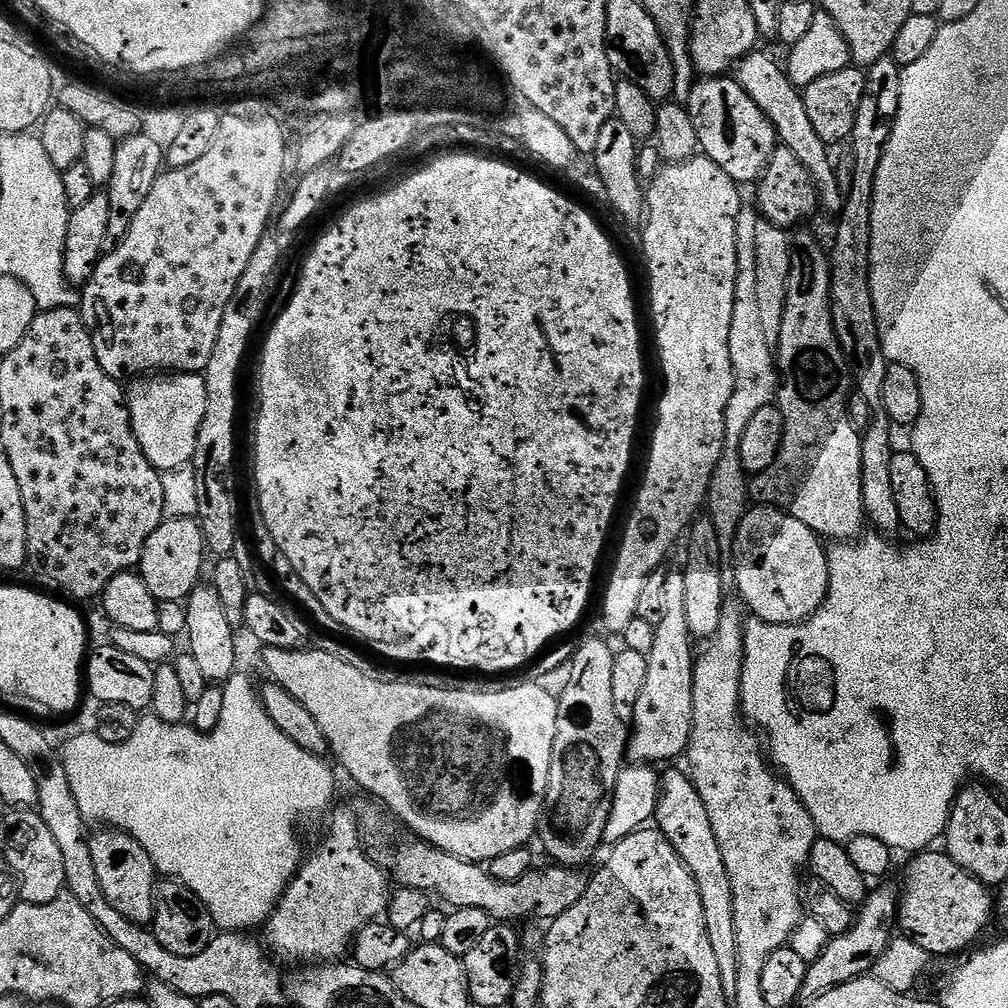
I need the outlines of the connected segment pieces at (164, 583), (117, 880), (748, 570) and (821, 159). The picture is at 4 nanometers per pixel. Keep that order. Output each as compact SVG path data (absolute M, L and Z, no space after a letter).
M165 519L158 530L147 539L138 570L150 594L161 600L187 601L189 594L201 581L201 566L206 561L204 533L195 519Z
M105 827L104 832L93 831L90 836L90 855L94 857L94 874L98 874L98 886L102 886L102 894L106 894L106 902L130 918L130 922L151 925L154 918L154 902L156 901L156 885L158 873L150 854L142 850L142 846L125 832L117 832L115 828Z
M756 506L745 512L744 520L738 526L736 531L736 541L734 542L734 562L736 570L734 573L734 588L740 591L740 596L744 599L746 607L752 611L751 615L758 620L765 620L768 624L801 624L803 620L809 620L822 606L822 602L828 593L828 583L830 582L830 574L828 573L828 554L825 545L822 543L821 537L811 532L802 522L798 522L798 518L794 518L790 514L781 512L778 508L770 508L767 506Z
M760 51L747 52L736 63L734 78L742 86L742 90L746 90L750 98L754 98L758 110L762 110L766 118L770 118L777 141L783 147L789 148L798 157L798 162L802 162L802 166L806 166L816 187L819 207L829 208L832 214L839 213L844 207L846 192L842 187L842 180L840 184L839 178L836 177L836 168L832 165L831 154L828 153L831 152L829 145L824 144L822 138L818 138L814 125L810 123L810 117L806 114L801 89L794 87L790 82L785 65L781 61L779 64L770 53Z

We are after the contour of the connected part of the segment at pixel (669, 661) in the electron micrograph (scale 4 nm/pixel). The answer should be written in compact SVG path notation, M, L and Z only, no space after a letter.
M669 571L666 578L666 611L662 614L662 622L658 622L654 630L654 646L650 649L648 657L648 665L646 666L646 687L642 689L642 694L638 698L638 706L634 706L634 718L630 722L630 735L628 737L627 759L634 764L646 764L649 766L659 765L659 760L672 760L675 756L683 757L688 750L688 739L692 733L692 687L694 686L694 651L692 652L692 644L694 638L690 634L690 625L686 623L686 578L683 571Z

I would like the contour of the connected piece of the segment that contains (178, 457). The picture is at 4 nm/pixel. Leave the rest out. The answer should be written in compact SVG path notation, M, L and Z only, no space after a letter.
M148 374L127 385L128 413L142 454L163 474L191 465L198 430L206 418L206 382L200 374Z

